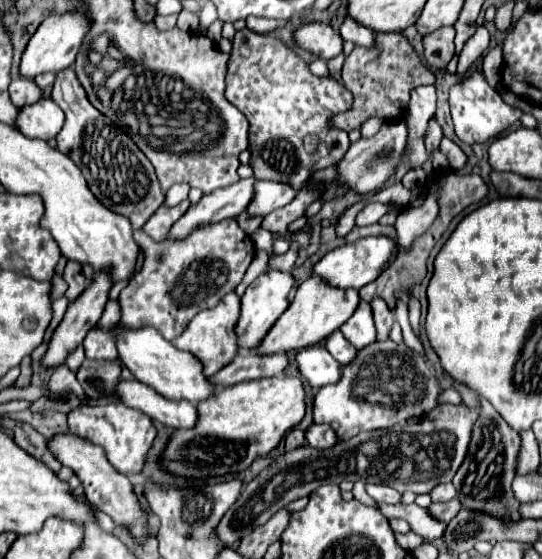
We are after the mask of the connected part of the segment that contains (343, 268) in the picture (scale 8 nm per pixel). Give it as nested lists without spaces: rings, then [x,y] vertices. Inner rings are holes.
[[[365,237],[365,239],[357,239],[353,243],[345,243],[333,251],[329,251],[313,269],[313,275],[323,277],[325,281],[331,281],[331,285],[339,285],[339,287],[355,287],[361,289],[363,285],[375,281],[383,269],[391,263],[393,253],[397,243],[391,237]]]

